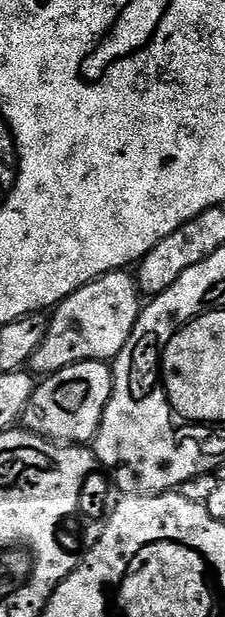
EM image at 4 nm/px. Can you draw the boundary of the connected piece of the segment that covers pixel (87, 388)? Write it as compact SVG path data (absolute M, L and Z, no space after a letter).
M105 361L73 363L61 371L44 376L36 384L21 421L30 432L56 443L86 446L99 434L105 407L111 398L113 369Z

